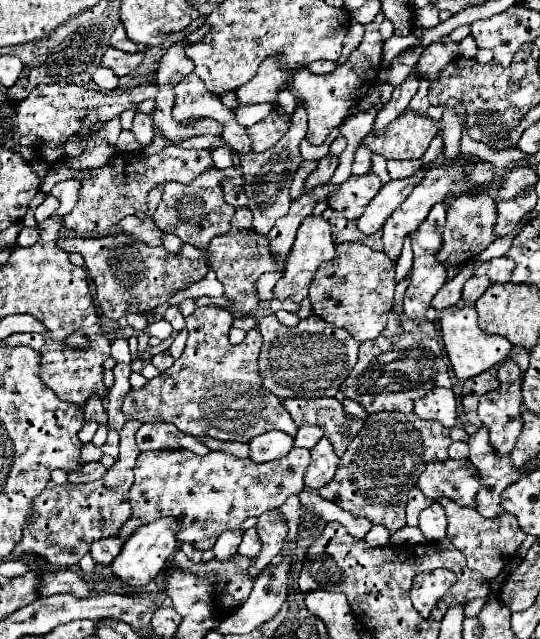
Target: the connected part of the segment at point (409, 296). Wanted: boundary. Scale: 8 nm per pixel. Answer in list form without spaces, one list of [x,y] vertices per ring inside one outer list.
[[[438,204],[438,206],[434,206],[434,210],[430,210],[426,222],[422,222],[422,226],[418,230],[414,230],[414,234],[410,234],[412,250],[414,250],[414,264],[410,270],[410,284],[404,294],[404,314],[408,318],[424,316],[424,312],[430,306],[430,300],[446,282],[446,266],[442,266],[434,258],[434,254],[438,254],[438,250],[442,248],[442,232],[438,226],[444,226],[444,220],[446,220],[446,208],[444,208],[444,204]]]

